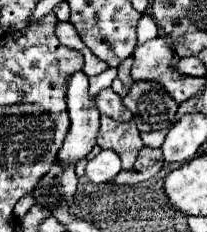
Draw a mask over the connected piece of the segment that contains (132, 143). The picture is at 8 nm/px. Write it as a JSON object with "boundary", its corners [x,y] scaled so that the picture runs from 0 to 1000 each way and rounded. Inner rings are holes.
{"boundary":[[[483,504],[483,573],[473,573],[473,625],[493,642],[541,642],[589,685],[589,728],[628,737],[638,703],[657,694],[657,668],[696,634],[676,599],[676,565],[638,522],[570,530],[522,504]]]}

